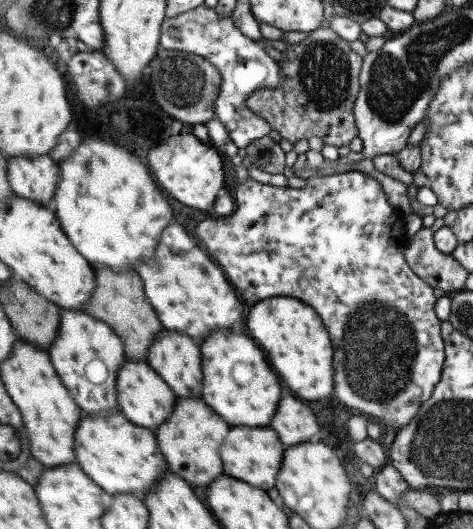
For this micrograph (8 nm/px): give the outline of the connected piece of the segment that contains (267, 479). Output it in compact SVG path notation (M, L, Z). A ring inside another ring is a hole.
M232 428L232 434L228 434L228 442L224 442L224 468L228 468L226 474L248 482L254 487L264 490L272 490L278 480L278 472L284 462L286 446L278 438L276 430L264 428L264 430L252 430L252 428Z

